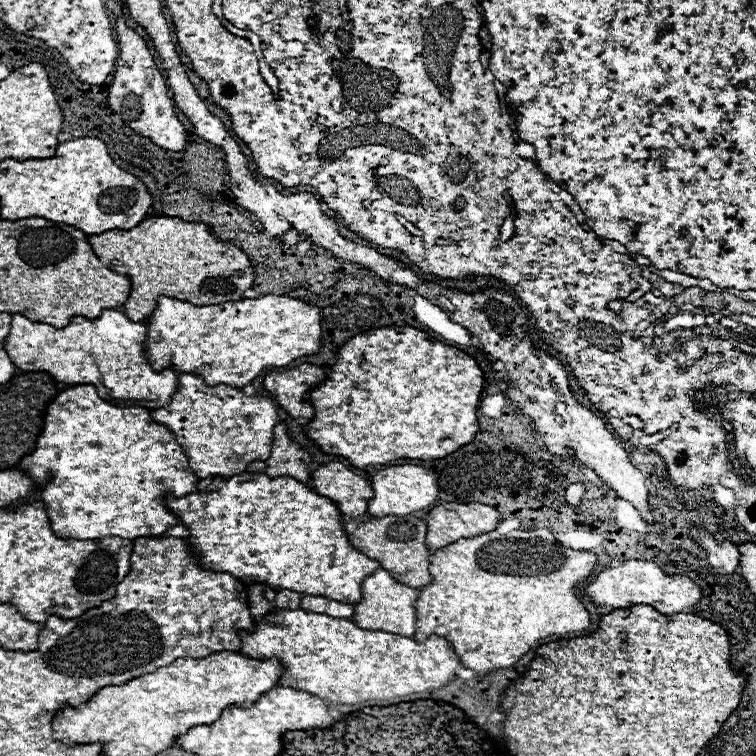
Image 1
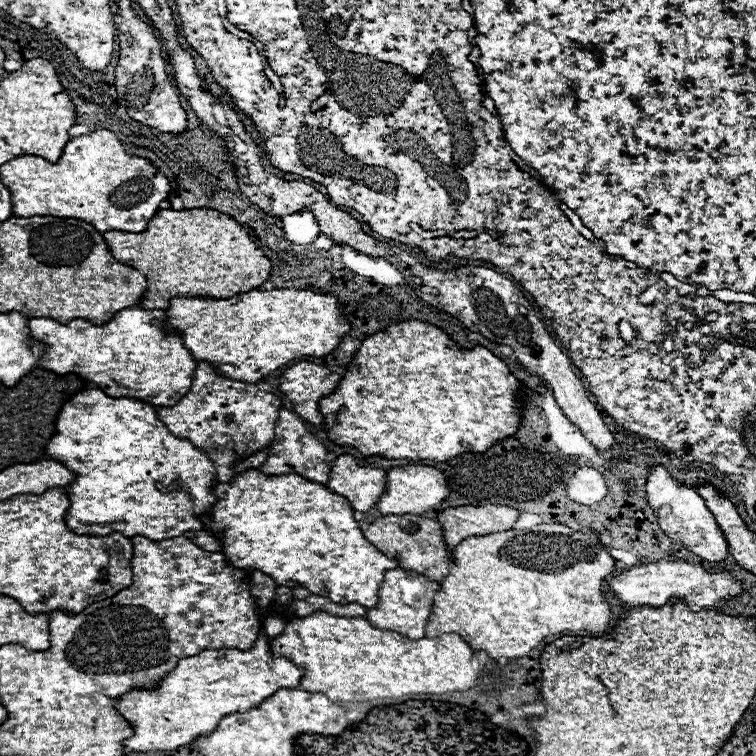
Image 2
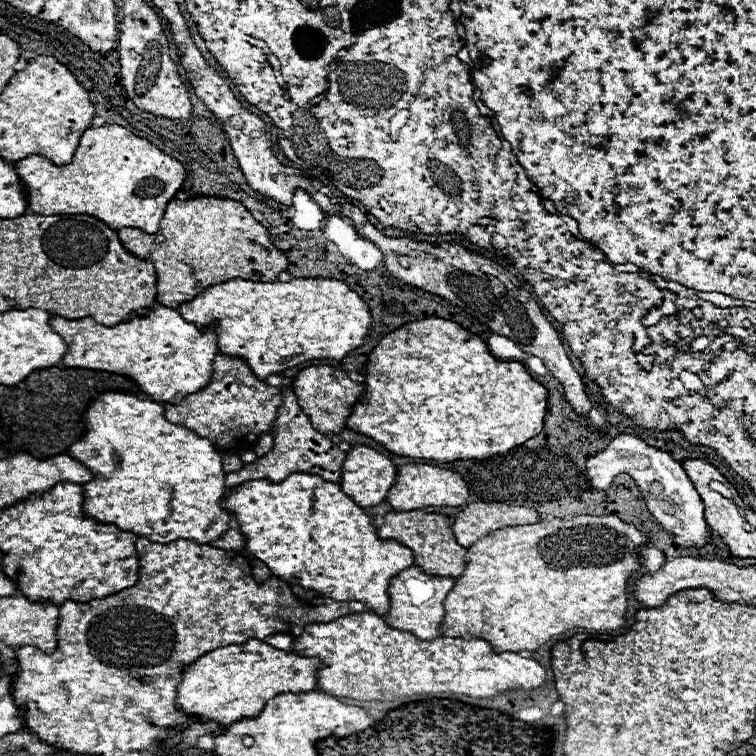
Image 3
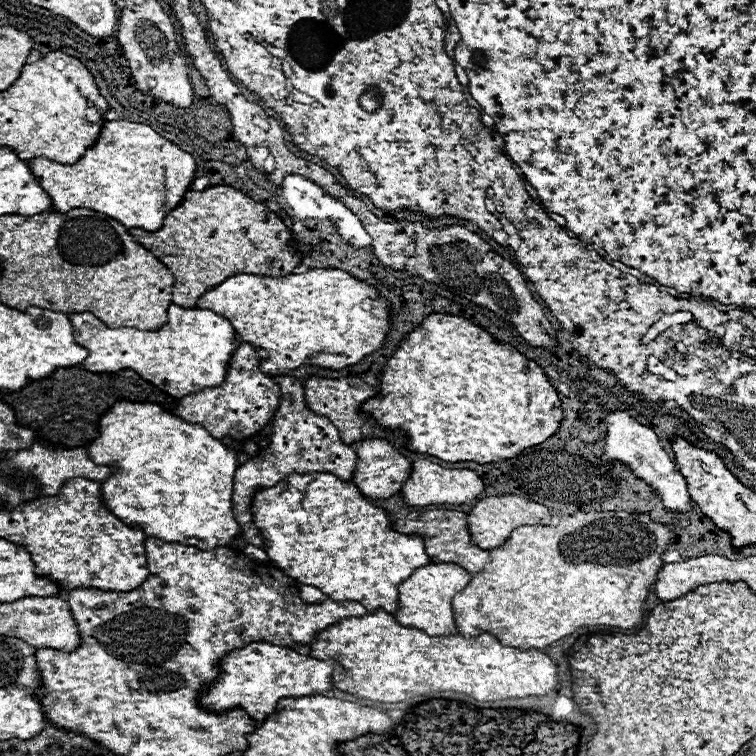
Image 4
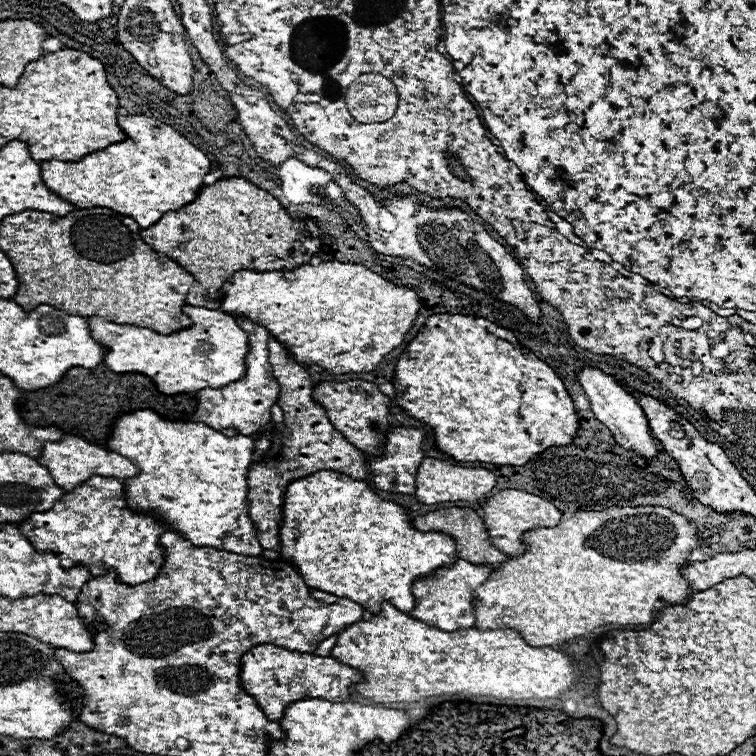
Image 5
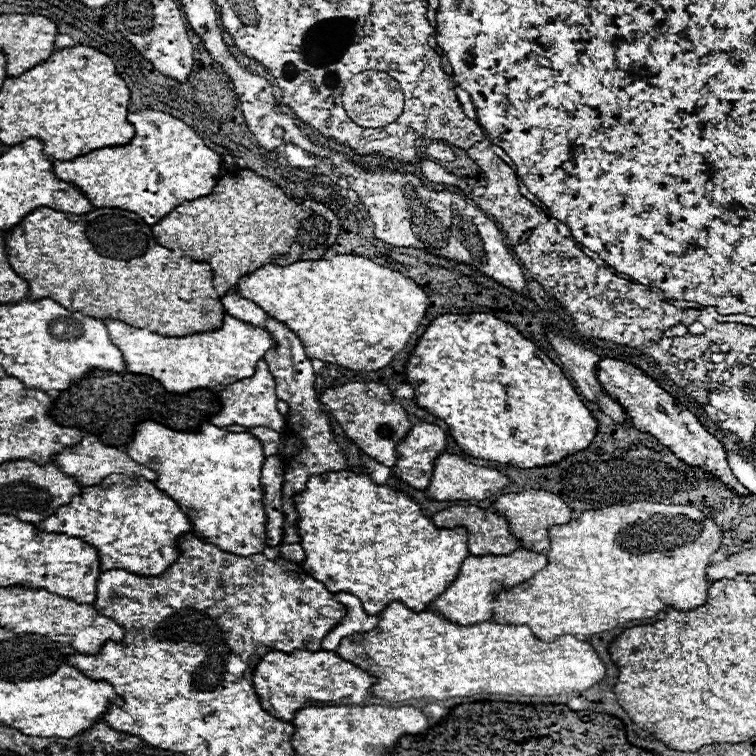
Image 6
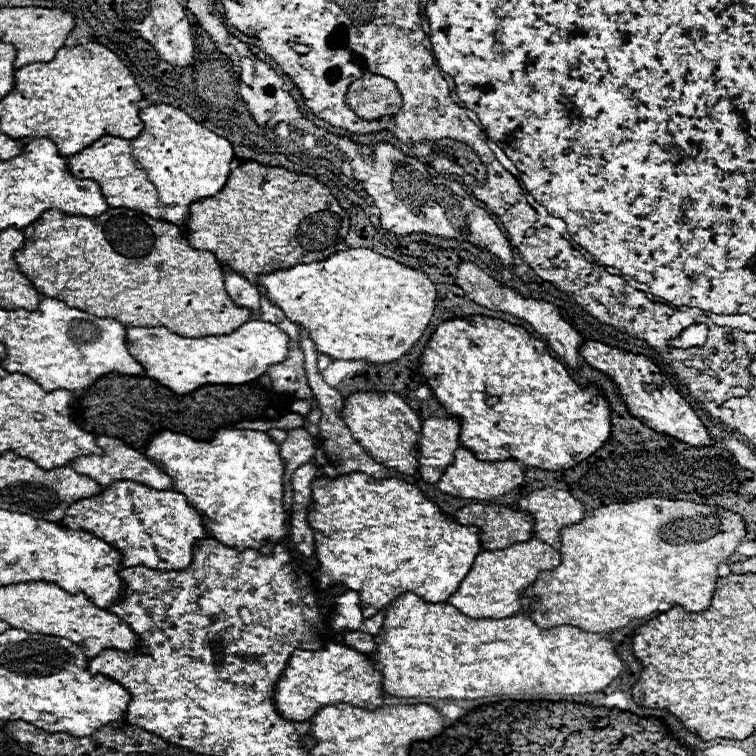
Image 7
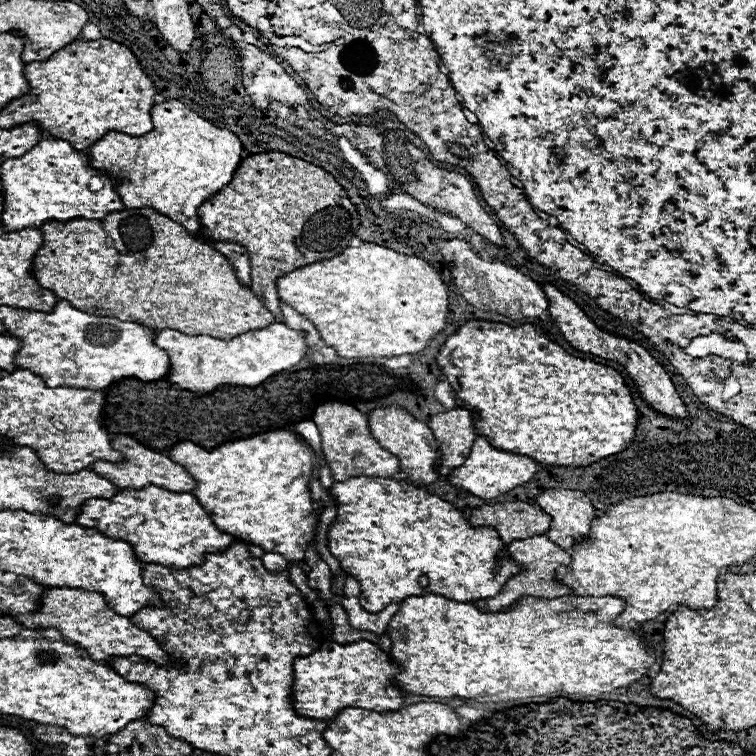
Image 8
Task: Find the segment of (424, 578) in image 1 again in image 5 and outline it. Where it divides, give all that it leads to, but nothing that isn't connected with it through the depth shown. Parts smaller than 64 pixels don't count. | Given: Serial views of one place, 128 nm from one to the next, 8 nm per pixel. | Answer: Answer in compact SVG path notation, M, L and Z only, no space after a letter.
M442 508L442 510L436 510L436 512L428 512L428 514L422 514L422 516L416 516L412 518L412 526L416 530L428 530L428 532L442 532L446 536L450 536L454 542L456 542L456 554L458 558L470 562L470 564L500 564L504 562L508 556L496 548L492 548L490 540L488 540L488 534L486 534L486 528L484 528L484 522L482 518L472 510L472 508Z

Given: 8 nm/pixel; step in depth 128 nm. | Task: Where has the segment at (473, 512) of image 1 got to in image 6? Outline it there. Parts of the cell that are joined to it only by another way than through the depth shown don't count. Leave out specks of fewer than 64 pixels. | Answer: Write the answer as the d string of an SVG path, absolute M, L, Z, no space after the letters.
M524 490L524 492L502 494L492 504L492 510L508 520L510 532L520 542L520 548L534 550L534 552L546 552L550 548L550 542L548 542L550 526L566 524L572 520L572 512L566 508L566 502L560 500L560 496L544 490Z

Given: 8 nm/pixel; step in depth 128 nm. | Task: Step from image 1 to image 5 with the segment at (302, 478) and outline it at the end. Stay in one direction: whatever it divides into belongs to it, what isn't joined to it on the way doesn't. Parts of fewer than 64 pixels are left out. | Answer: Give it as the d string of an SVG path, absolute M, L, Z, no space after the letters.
M270 336L270 364L272 372L280 384L280 396L278 406L284 412L284 420L276 426L276 432L272 432L272 446L268 448L264 458L250 466L248 470L248 516L252 524L256 526L256 534L260 540L260 546L264 550L276 550L278 546L278 522L282 518L280 506L282 496L294 478L310 476L318 470L334 470L342 472L354 480L366 480L366 462L364 452L356 446L348 444L348 440L330 424L330 418L326 416L324 408L320 408L312 400L312 382L310 374L304 366L296 364L288 352Z

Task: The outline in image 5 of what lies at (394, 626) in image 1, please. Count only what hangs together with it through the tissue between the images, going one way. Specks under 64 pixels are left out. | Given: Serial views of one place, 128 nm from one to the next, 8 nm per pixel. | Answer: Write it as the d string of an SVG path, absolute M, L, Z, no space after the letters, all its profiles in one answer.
M456 560L450 568L438 568L426 578L418 578L412 584L412 594L416 598L416 606L408 612L412 618L434 626L438 630L462 630L474 626L474 610L472 598L474 590L490 576L494 566L472 566L466 560Z

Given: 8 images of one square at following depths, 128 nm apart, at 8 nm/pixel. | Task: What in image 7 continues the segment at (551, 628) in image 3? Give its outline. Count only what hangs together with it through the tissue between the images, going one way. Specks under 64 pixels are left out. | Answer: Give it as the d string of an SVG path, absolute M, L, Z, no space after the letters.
M642 498L596 508L582 522L566 526L564 532L560 532L562 546L558 552L562 562L552 570L544 570L536 582L522 592L520 614L528 614L542 630L570 624L584 632L606 634L636 618L646 618L656 611L663 613L674 606L682 606L688 612L702 612L712 604L718 564L734 554L744 534L746 526L742 516L696 502Z

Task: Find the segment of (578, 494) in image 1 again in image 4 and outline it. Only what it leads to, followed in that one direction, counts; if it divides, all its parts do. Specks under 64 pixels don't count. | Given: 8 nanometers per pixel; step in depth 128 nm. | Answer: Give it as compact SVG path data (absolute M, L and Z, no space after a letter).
M610 412L606 416L606 424L608 424L608 436L606 436L604 454L600 458L602 466L606 466L606 470L610 470L614 460L624 462L626 466L632 468L632 472L638 478L642 478L652 488L652 492L662 500L664 510L678 512L678 514L692 512L692 498L688 492L688 482L680 474L680 470L676 468L672 458L666 454L666 450L662 448L662 442L656 436L656 432L652 432L648 426L638 424L628 412Z

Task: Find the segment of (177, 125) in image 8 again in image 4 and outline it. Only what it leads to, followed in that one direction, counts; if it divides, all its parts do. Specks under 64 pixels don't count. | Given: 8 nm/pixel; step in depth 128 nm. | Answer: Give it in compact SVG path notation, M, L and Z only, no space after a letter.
M126 120L106 122L96 144L72 166L46 158L32 158L28 166L52 198L54 212L66 214L74 208L88 208L112 216L126 228L142 228L148 232L162 228L162 218L176 208L194 178L194 158L190 154L176 148L150 126Z

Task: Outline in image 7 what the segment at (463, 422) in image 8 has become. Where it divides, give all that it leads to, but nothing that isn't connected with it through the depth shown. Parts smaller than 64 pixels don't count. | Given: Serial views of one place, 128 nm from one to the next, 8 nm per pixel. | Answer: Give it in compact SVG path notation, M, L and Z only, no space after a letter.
M426 418L418 438L418 474L424 482L436 484L444 468L452 462L458 442L458 418Z

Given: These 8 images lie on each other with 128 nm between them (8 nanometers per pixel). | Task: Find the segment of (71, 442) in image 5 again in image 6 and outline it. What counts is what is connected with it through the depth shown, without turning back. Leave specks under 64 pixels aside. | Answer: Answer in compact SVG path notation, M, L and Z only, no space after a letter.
M86 436L82 438L74 448L64 448L60 454L54 454L50 460L56 468L60 468L66 476L72 476L76 482L84 484L84 486L92 486L98 484L100 480L104 480L104 476L110 474L128 474L128 476L142 476L148 482L156 480L156 472L152 472L150 468L132 462L130 456L124 450L118 448L108 448L104 444L100 444L100 440L96 440L96 436Z

